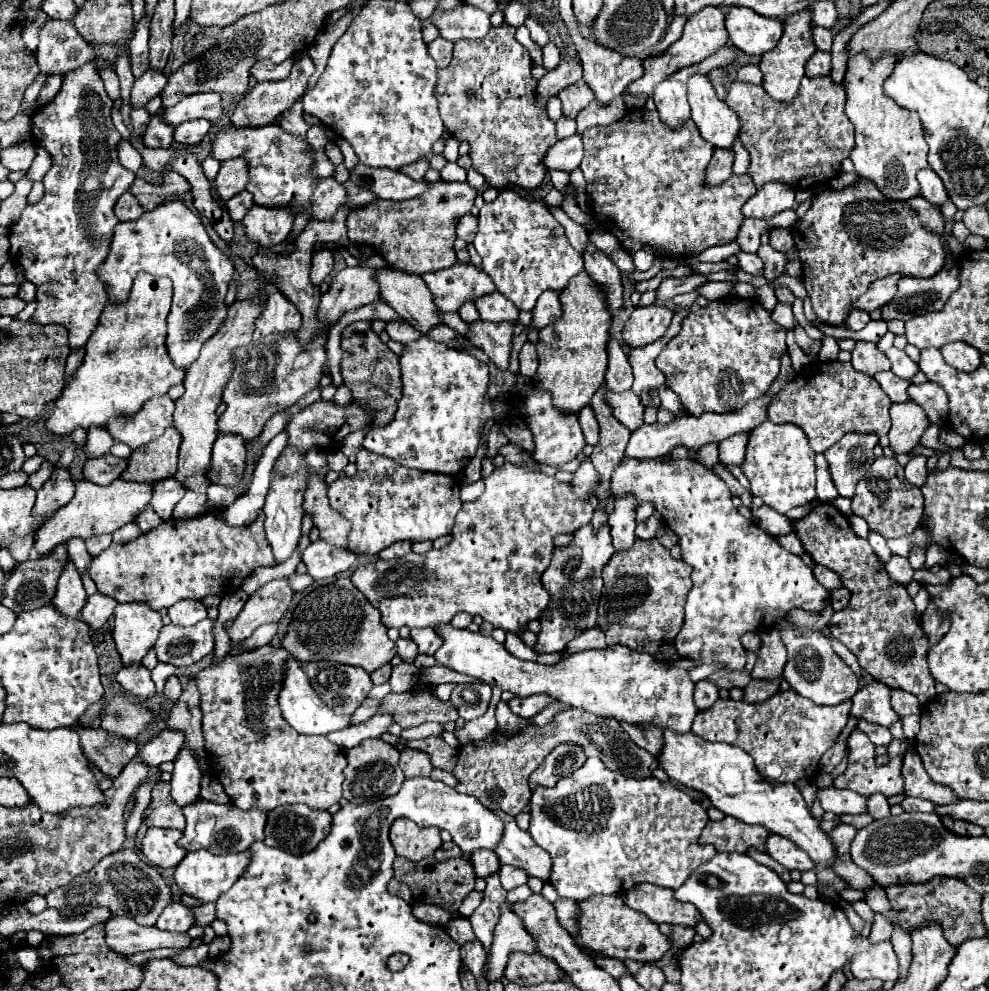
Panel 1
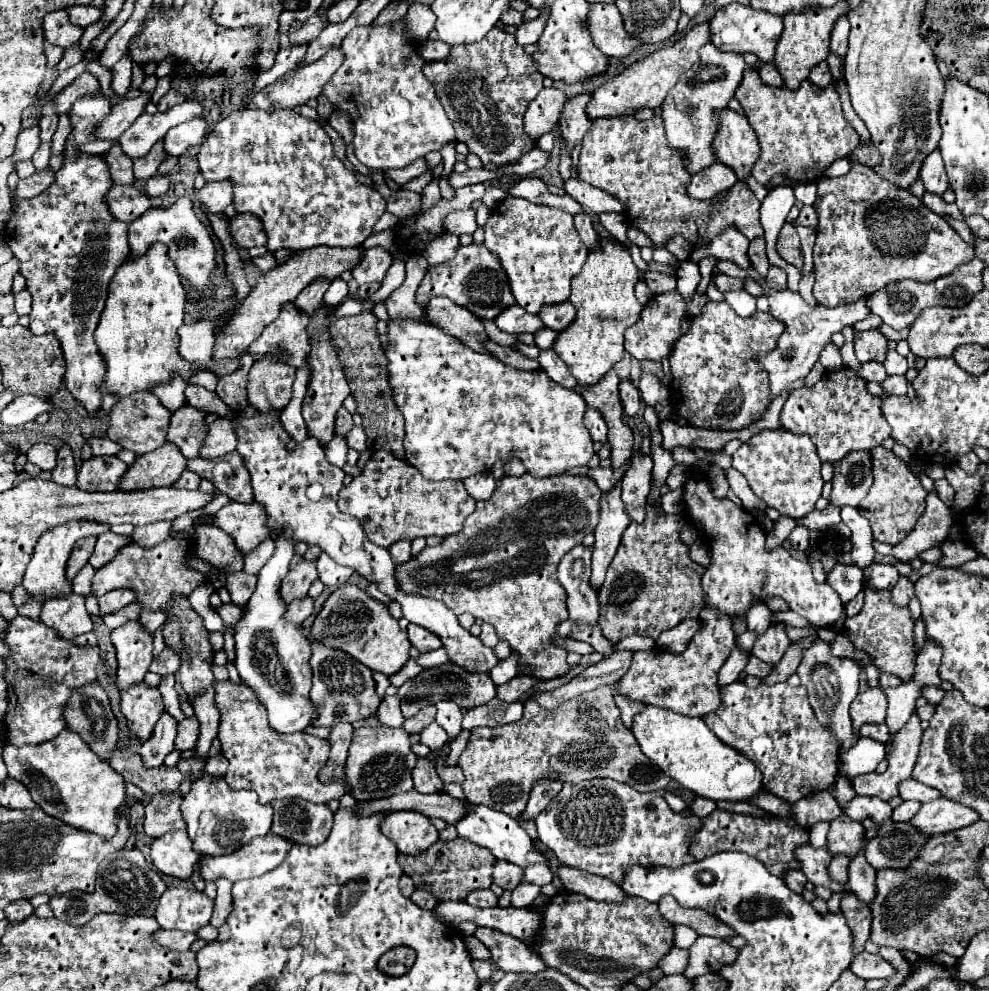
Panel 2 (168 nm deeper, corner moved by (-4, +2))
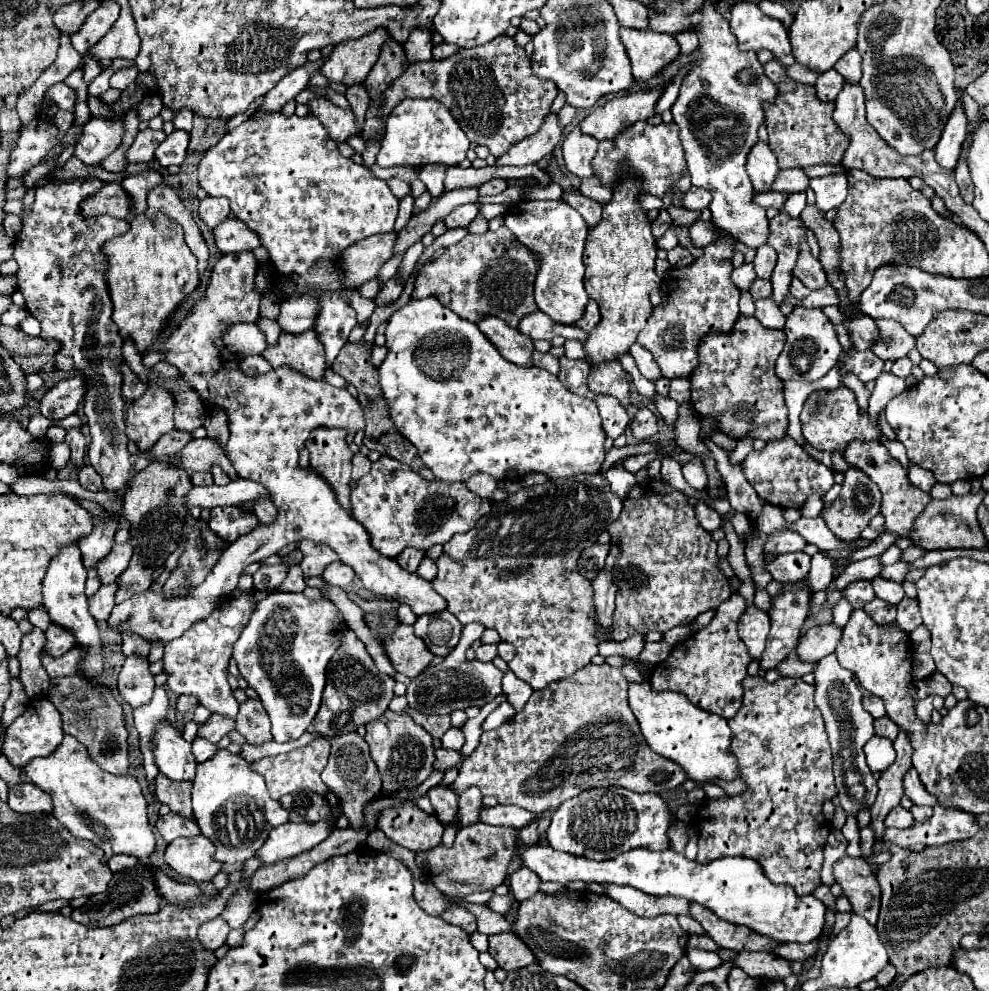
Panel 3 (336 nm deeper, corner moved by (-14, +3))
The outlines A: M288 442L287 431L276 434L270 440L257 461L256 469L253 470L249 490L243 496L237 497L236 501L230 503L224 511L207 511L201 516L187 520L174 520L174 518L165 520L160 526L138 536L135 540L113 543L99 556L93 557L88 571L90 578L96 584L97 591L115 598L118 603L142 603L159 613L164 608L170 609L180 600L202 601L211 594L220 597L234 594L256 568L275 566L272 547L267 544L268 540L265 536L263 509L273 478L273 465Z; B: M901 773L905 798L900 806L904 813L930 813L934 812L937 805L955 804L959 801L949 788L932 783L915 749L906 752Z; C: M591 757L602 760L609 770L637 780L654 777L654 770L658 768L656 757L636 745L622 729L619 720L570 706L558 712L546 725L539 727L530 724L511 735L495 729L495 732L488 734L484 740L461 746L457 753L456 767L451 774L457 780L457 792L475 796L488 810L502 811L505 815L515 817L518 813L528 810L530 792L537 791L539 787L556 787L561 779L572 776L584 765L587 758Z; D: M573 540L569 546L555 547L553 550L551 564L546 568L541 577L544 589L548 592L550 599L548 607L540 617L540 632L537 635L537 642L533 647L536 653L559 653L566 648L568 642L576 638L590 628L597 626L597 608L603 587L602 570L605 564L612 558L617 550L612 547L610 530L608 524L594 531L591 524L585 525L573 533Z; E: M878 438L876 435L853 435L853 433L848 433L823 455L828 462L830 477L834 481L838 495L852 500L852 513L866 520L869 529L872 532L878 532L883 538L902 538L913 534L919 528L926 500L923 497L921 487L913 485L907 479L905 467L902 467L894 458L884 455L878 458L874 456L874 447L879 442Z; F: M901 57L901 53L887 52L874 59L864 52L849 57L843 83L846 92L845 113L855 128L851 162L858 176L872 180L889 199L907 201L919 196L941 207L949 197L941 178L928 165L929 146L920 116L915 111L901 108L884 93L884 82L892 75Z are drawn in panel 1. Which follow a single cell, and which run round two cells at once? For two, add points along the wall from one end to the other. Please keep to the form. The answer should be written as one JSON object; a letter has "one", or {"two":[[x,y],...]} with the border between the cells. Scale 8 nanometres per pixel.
{"A":{"two":[[221,511],[220,518],[226,524],[233,527],[247,526],[254,522],[262,513]]},"B":{"two":[[905,797],[915,796],[927,799],[936,805]]},"C":{"two":[[587,757],[576,745],[561,743],[529,775],[528,789],[530,791]]},"D":"one","E":{"two":[[875,457],[863,477],[857,483],[853,496],[850,498]]},"F":{"two":[[927,165],[916,173],[919,195]]}}

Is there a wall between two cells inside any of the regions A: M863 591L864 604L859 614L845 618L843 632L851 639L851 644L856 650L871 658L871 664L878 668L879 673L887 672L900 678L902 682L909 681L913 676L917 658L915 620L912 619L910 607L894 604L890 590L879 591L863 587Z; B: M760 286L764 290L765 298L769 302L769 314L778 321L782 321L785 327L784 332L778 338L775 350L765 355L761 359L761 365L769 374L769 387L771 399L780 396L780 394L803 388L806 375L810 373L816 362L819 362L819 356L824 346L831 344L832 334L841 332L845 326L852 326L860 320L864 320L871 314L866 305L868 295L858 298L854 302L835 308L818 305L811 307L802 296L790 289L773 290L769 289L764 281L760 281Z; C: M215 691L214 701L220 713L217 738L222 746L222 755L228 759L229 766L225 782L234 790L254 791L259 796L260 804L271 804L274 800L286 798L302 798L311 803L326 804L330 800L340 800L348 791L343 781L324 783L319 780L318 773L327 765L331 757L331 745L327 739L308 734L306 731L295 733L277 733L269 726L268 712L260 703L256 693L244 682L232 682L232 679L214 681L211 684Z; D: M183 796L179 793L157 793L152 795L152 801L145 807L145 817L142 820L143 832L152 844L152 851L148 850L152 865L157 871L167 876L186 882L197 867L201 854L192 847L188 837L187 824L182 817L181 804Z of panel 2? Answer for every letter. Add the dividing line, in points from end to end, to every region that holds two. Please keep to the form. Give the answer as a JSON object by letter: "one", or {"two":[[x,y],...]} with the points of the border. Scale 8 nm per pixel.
{"A":"one","B":"one","C":"one","D":{"two":[[186,829],[172,829],[149,840]]}}

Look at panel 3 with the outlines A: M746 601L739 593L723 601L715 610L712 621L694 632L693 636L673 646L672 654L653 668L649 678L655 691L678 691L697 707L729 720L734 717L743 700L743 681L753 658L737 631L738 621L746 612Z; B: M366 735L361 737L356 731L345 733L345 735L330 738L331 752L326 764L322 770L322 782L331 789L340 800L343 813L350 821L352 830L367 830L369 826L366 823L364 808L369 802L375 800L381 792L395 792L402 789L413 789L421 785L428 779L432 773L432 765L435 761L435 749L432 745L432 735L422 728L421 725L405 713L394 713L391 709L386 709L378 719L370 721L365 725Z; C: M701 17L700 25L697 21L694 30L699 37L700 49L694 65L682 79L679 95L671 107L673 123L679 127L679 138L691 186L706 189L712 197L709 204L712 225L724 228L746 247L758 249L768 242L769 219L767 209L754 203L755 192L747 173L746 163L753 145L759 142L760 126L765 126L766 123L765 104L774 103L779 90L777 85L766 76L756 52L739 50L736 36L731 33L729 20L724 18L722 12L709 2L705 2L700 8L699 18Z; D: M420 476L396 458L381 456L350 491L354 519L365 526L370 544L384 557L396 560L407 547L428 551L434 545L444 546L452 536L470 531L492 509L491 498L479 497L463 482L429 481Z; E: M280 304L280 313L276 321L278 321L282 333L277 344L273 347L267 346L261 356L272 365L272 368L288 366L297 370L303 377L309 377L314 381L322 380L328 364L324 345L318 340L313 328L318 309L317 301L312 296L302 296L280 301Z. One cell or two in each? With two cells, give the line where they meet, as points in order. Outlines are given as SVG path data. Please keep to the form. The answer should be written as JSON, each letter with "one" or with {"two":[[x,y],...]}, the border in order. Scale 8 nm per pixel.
{"A":"one","B":{"two":[[363,737],[368,745],[369,755],[379,773],[383,791]]},"C":"one","D":"one","E":{"two":[[312,328],[298,333],[282,332]]}}

